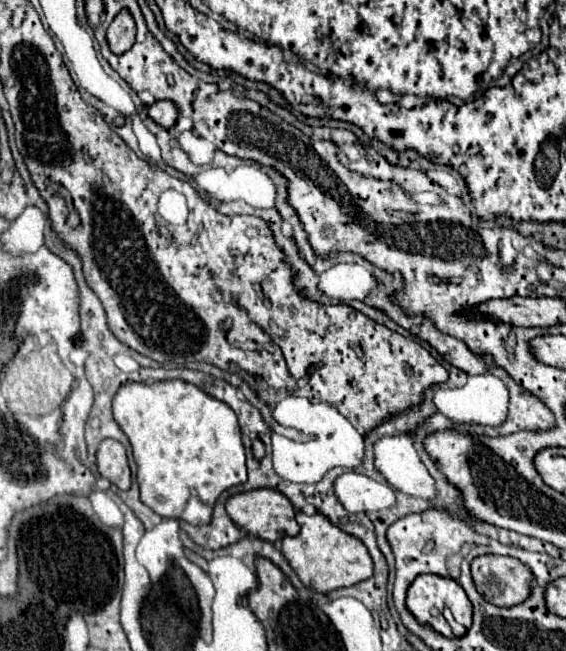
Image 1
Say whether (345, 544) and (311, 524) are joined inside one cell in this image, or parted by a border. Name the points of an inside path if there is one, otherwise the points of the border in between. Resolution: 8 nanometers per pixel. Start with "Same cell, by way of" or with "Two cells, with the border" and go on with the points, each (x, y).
Same cell, by way of (341, 536), (324, 542)

